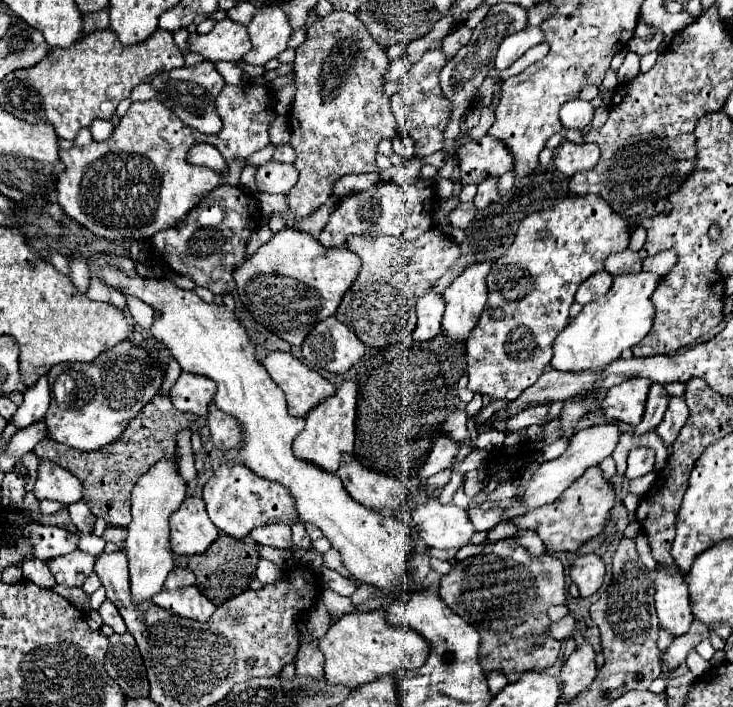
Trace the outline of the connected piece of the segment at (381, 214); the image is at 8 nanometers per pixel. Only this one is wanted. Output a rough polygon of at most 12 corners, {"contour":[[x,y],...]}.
{"contour":[[377,182],[343,198],[319,234],[415,242],[431,230],[433,186]]}

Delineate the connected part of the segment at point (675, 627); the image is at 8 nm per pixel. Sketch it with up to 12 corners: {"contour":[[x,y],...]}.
{"contour":[[681,570],[655,572],[661,628],[675,636],[693,622]]}

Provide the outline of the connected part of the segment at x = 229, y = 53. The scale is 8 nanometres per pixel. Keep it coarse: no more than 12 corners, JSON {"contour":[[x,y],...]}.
{"contour":[[229,18],[191,34],[189,52],[237,62],[251,50],[247,26]]}

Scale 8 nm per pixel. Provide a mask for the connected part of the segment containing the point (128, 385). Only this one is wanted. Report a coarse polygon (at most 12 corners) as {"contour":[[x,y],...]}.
{"contour":[[129,340],[49,370],[49,436],[119,440],[165,374]]}

